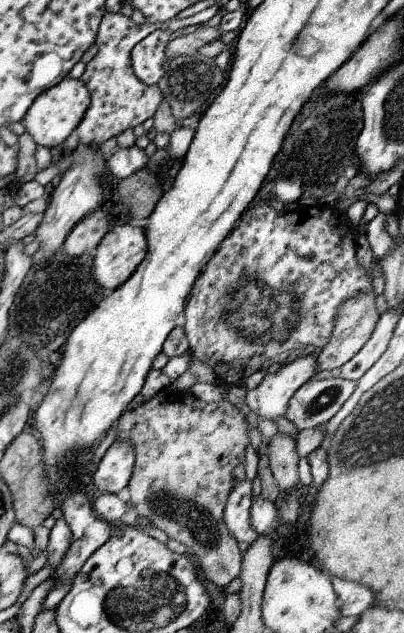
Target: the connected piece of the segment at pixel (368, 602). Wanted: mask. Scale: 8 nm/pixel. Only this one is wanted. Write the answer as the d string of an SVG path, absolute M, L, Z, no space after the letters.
M338 577L330 578L338 597L336 604L341 616L359 616L361 612L374 606L373 592L367 586Z

